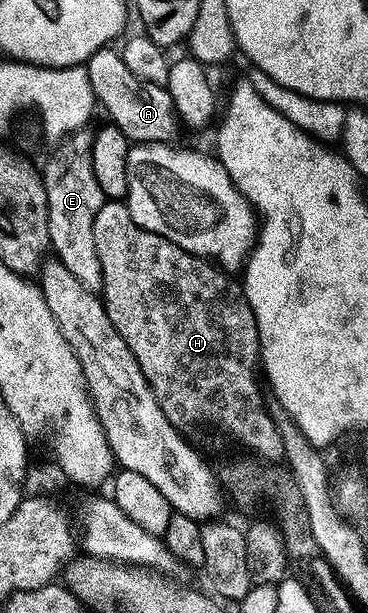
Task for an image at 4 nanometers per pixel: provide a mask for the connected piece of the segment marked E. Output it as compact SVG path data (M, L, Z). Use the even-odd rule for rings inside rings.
M79 130L57 141L54 153L46 160L46 169L41 169L42 185L48 194L48 234L53 255L86 288L101 289L102 271L96 254L94 223L96 214L104 202L100 182L92 170L92 146L94 132Z

